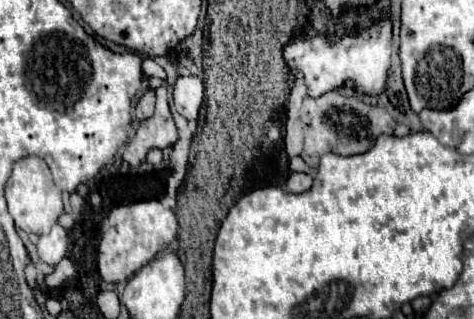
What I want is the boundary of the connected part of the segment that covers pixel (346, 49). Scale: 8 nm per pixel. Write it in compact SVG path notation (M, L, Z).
M390 20L358 34L356 38L342 38L336 46L328 44L322 36L300 36L292 38L284 48L284 58L290 66L290 72L298 70L304 74L304 84L308 88L308 96L320 96L328 90L338 88L342 82L352 80L358 92L364 94L380 94L386 86L386 72L390 66L390 44L392 44L392 24Z

